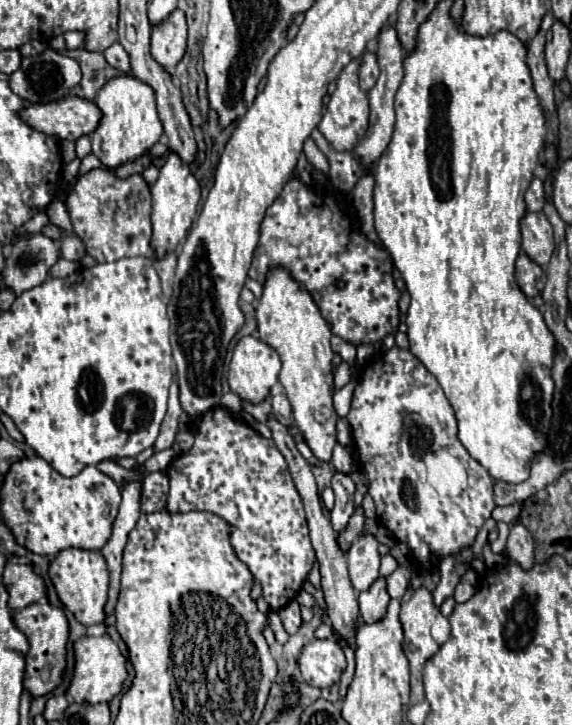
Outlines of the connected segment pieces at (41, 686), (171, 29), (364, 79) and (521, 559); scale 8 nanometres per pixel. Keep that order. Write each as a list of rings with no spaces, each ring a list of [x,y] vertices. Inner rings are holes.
[[[34,603],[28,605],[26,609],[20,609],[14,613],[14,621],[18,629],[28,637],[30,641],[30,651],[26,653],[26,675],[24,675],[24,689],[32,697],[44,697],[52,693],[58,685],[64,681],[64,671],[66,671],[66,643],[70,635],[70,625],[60,607],[52,605],[42,605]]]
[[[176,9],[164,23],[152,29],[152,57],[164,67],[164,69],[174,69],[182,57],[186,55],[186,19],[180,9]]]
[[[364,53],[364,63],[360,67],[360,89],[362,91],[370,91],[376,81],[378,81],[378,63],[376,63],[376,55],[374,53]]]
[[[514,521],[510,525],[510,535],[508,535],[508,543],[506,543],[506,555],[514,563],[518,563],[524,571],[530,571],[536,565],[534,539],[530,537],[530,531],[524,525],[520,525],[518,521]]]

